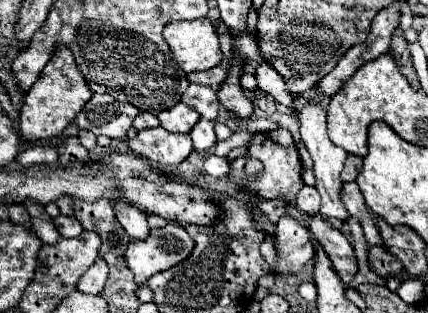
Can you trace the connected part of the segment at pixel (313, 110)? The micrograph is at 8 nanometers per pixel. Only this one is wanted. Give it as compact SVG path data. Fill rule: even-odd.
M307 102L307 104L299 110L297 118L299 118L299 124L301 124L301 140L303 140L303 144L307 146L309 154L311 154L311 158L313 158L313 162L315 162L315 166L313 166L315 178L317 178L315 188L317 188L319 194L321 194L321 214L323 214L323 216L331 216L331 218L345 220L345 218L349 216L349 212L345 210L343 202L339 200L339 188L341 188L341 178L339 178L339 174L341 174L341 170L343 170L343 162L345 162L347 152L345 152L343 148L335 146L335 144L329 140L327 128L325 128L325 110L321 108L321 104Z

